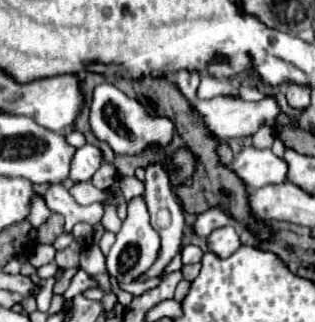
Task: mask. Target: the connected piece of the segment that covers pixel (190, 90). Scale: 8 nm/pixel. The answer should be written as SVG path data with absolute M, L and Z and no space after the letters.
M181 69L175 73L175 83L179 87L179 91L187 97L187 99L195 99L197 87L199 87L199 75L187 69Z

